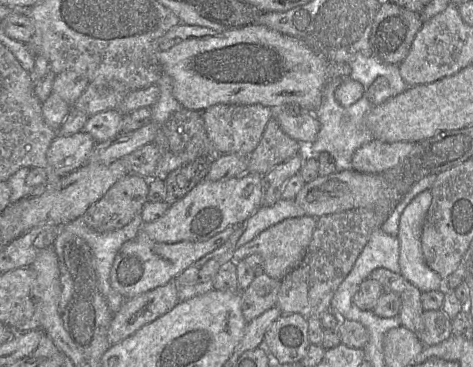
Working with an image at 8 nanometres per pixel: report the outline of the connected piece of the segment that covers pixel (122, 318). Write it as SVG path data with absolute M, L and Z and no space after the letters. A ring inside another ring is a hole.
M174 280L125 299L121 308L113 314L108 332L109 344L112 346L133 335L143 326L172 310L179 301Z

